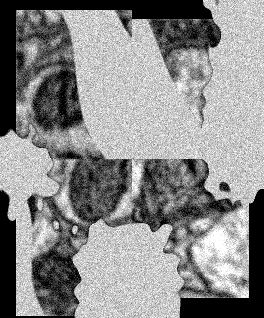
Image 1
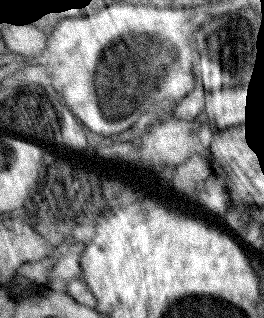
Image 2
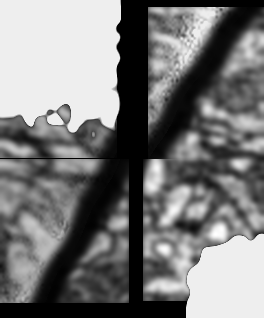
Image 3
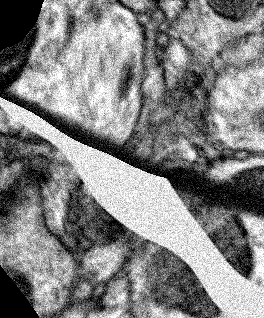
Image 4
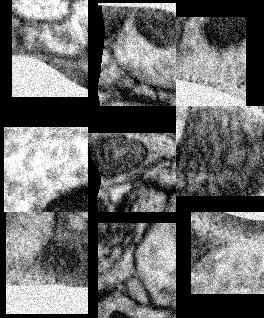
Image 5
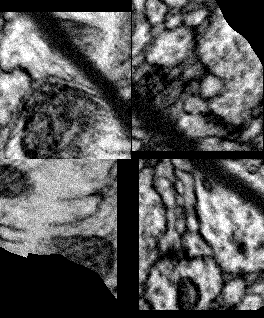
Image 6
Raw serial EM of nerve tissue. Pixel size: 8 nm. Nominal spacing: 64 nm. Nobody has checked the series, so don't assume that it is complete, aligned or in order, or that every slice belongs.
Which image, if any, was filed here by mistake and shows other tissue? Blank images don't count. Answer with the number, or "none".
3

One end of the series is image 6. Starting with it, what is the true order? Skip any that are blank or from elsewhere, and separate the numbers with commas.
6, 4, 2, 1, 5

